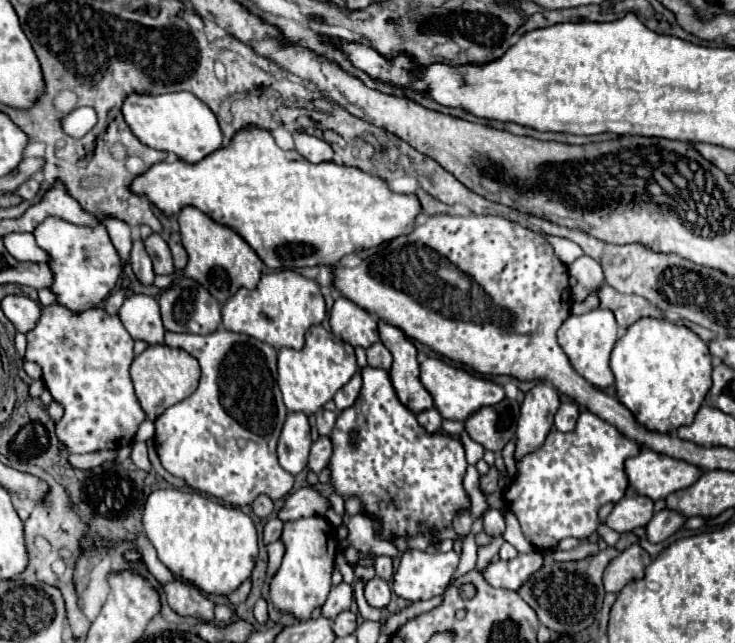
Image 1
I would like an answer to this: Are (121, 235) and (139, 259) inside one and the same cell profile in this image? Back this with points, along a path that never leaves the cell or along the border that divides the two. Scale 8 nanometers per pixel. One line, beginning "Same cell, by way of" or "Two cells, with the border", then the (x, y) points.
Two cells, with the border (129, 262), (130, 251), (132, 248), (133, 238), (135, 235)

